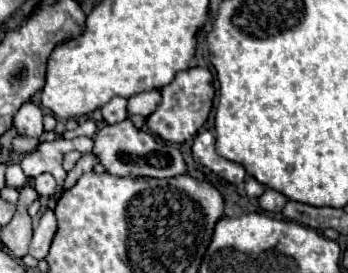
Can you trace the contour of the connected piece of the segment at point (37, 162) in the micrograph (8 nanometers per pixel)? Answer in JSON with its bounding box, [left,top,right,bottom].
[22,136,94,196]

